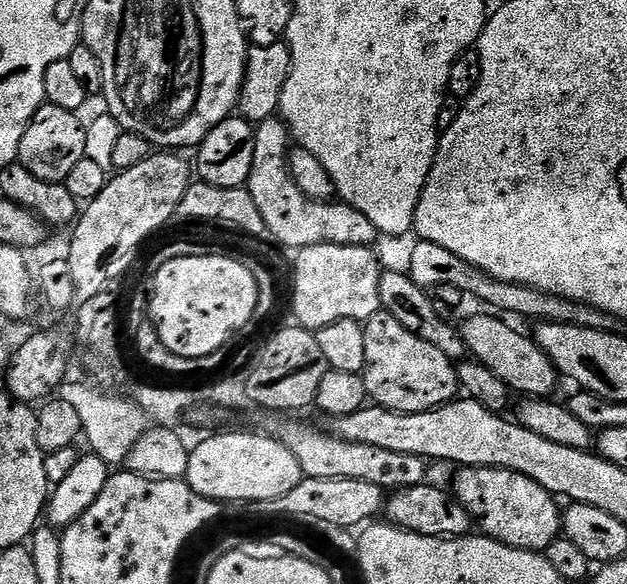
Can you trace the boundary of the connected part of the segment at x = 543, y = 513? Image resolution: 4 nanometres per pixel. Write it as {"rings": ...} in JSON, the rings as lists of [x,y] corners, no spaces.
{"rings":[[[460,467],[457,470],[456,475],[456,488],[454,488],[454,494],[460,504],[468,510],[468,514],[472,516],[473,520],[478,521],[478,527],[483,534],[487,535],[490,539],[497,539],[502,545],[507,547],[513,547],[514,549],[522,549],[523,551],[534,551],[537,553],[543,553],[547,547],[553,543],[556,539],[561,538],[562,535],[562,511],[556,503],[558,503],[557,496],[552,495],[546,489],[542,489],[542,485],[538,485],[530,477],[526,477],[522,473],[514,473],[513,471],[507,471],[501,467]]]}

